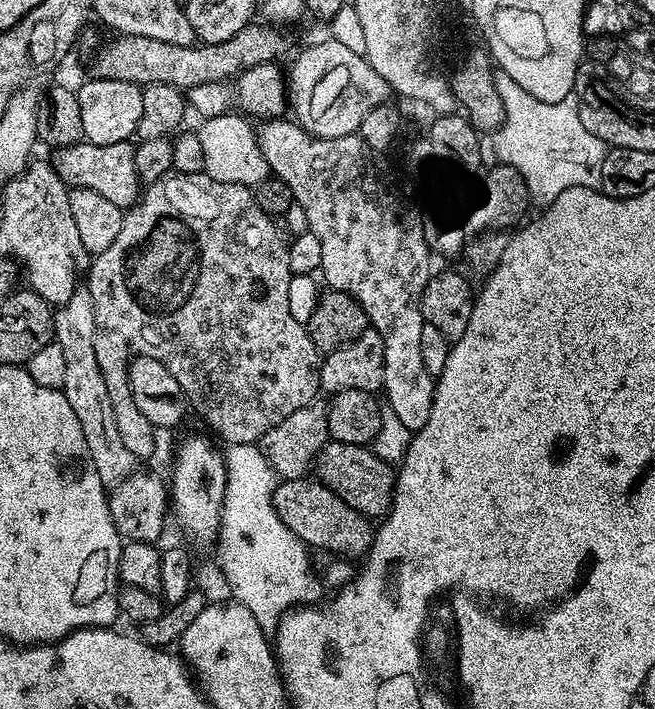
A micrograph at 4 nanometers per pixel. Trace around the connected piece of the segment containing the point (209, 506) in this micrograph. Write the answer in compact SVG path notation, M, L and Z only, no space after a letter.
M196 436L188 440L176 452L176 465L170 476L170 500L174 514L190 529L194 539L211 543L220 534L220 512L224 508L224 495L228 481L228 466L221 449L208 440Z

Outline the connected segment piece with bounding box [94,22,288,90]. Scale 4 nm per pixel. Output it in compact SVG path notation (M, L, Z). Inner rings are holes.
M267 22L247 24L234 38L217 44L197 43L183 48L170 42L141 36L117 35L96 56L95 79L117 80L131 84L161 84L187 90L210 82L228 82L254 66L279 61L280 55L288 48L288 40L279 27ZM260 23L260 24L259 24Z

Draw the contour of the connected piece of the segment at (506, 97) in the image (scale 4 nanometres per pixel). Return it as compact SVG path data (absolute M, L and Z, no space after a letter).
M502 71L496 72L494 86L504 111L504 121L490 136L495 159L514 166L526 178L528 198L533 205L552 204L562 190L574 186L596 188L599 185L606 145L582 126L575 95L562 102L542 102L534 94L526 94L510 74Z

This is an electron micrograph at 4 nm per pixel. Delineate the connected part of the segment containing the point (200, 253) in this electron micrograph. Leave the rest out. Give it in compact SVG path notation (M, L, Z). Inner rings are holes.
M175 170L168 175L158 178L158 182L147 185L142 195L136 201L133 208L124 213L122 230L118 230L118 238L106 246L104 252L97 252L91 257L92 265L88 268L88 281L86 287L92 305L94 306L94 318L96 319L96 353L98 354L98 366L102 370L102 378L106 382L106 390L110 394L110 402L114 406L114 422L118 422L118 434L122 437L122 443L126 450L135 456L137 461L144 462L147 456L156 452L157 429L153 428L146 417L140 413L134 402L134 394L131 393L128 381L128 365L136 356L154 358L178 378L178 386L188 395L189 401L197 412L218 435L224 439L225 445L229 444L256 444L278 422L286 422L294 410L302 410L302 406L312 403L317 399L321 391L320 386L320 362L322 353L314 346L305 324L298 322L290 314L289 287L292 280L290 270L290 258L288 257L288 244L280 237L276 229L277 221L262 210L256 201L256 193L249 185L235 184L234 182L218 182L210 178L205 172L198 174L182 174Z

